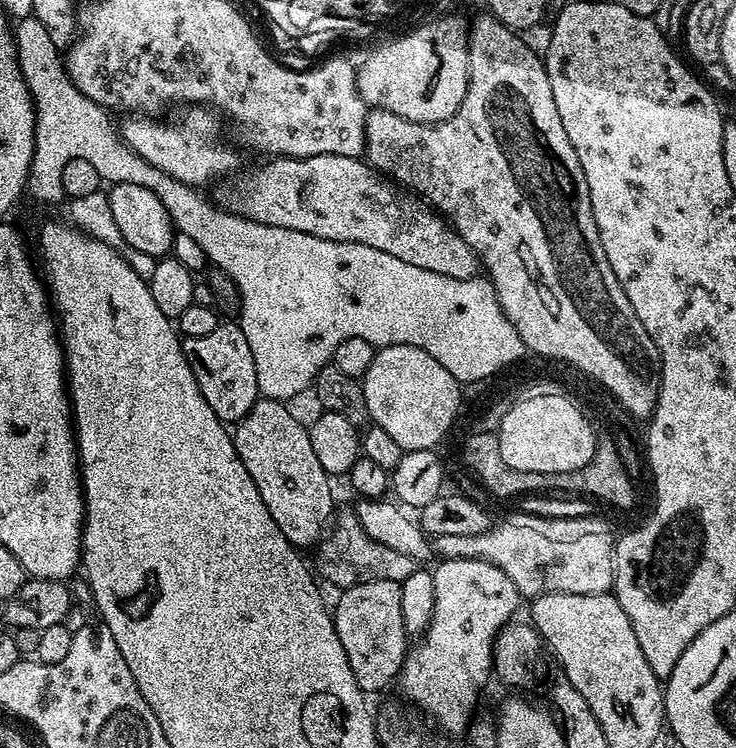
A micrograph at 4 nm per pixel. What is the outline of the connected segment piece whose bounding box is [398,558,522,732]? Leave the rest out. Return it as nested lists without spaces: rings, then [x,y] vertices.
[[[458,558],[440,560],[437,568],[431,569],[434,582],[434,610],[420,640],[409,647],[404,664],[400,667],[398,685],[408,700],[413,700],[420,708],[425,708],[448,732],[460,732],[472,720],[472,711],[476,708],[476,699],[484,688],[488,676],[493,675],[492,647],[496,636],[517,615],[516,607],[522,603],[520,591],[494,566],[485,560]]]

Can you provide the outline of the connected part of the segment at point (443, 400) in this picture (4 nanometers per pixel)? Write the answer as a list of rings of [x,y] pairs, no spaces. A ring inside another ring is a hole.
[[[391,344],[379,349],[362,383],[369,421],[386,430],[405,452],[435,449],[460,412],[460,381],[442,366],[442,362],[430,358],[430,354],[418,346]]]

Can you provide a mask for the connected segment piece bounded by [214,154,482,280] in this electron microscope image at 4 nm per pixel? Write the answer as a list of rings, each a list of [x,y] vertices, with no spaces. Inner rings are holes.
[[[318,154],[306,158],[272,158],[267,162],[269,164],[261,168],[223,177],[215,185],[215,203],[245,220],[262,222],[266,226],[282,226],[286,230],[314,234],[314,238],[323,240],[374,246],[374,250],[382,250],[382,254],[394,254],[394,258],[402,258],[402,262],[410,262],[410,266],[422,266],[422,270],[430,270],[446,278],[474,280],[481,275],[480,255],[456,233],[447,219],[423,199],[409,194],[383,172],[376,171],[367,159],[342,154]]]

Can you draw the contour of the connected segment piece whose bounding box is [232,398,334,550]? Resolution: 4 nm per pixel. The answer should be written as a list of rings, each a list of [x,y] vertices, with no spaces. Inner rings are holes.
[[[257,399],[256,405],[242,417],[239,424],[235,425],[232,441],[238,450],[238,458],[242,466],[246,466],[250,478],[254,478],[254,486],[258,486],[258,494],[262,494],[262,502],[266,502],[266,510],[270,510],[270,518],[278,522],[278,530],[286,534],[293,548],[305,550],[304,548],[311,549],[319,545],[333,519],[333,481],[328,472],[322,470],[318,458],[314,455],[314,446],[310,446],[308,428],[300,425],[299,418],[288,408],[291,407],[287,403],[278,400]]]

